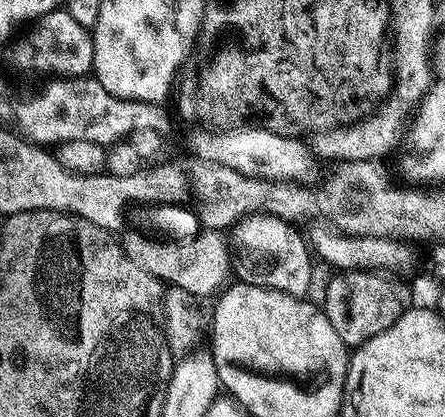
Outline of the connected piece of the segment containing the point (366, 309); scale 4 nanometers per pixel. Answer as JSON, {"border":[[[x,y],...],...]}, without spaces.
{"border":[[[342,271],[330,281],[326,289],[326,318],[336,327],[336,335],[348,347],[357,347],[380,335],[383,329],[392,327],[396,319],[404,312],[404,304],[398,298],[394,285],[385,281],[374,271]]]}

